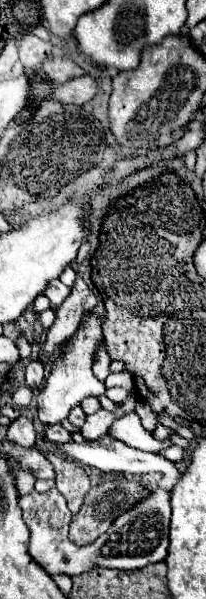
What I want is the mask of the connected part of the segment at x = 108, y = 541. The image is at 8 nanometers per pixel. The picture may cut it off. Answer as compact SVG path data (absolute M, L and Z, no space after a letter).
M51 488L47 492L33 490L31 494L19 498L19 506L23 510L23 520L31 532L29 554L51 576L55 574L77 576L95 566L117 570L141 570L149 564L163 562L167 556L171 518L167 490L157 488L145 502L139 502L133 510L121 514L121 518L117 518L105 534L101 534L93 544L87 546L77 546L69 540L72 514L67 508L63 494L57 488Z

